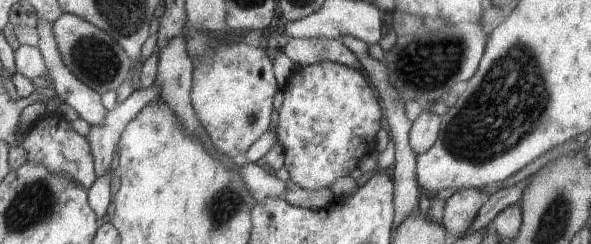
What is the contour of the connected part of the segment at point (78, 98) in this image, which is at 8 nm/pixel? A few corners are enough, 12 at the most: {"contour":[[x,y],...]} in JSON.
{"contour":[[38,18],[38,48],[62,101],[103,125],[101,96],[66,68],[52,30]]}

